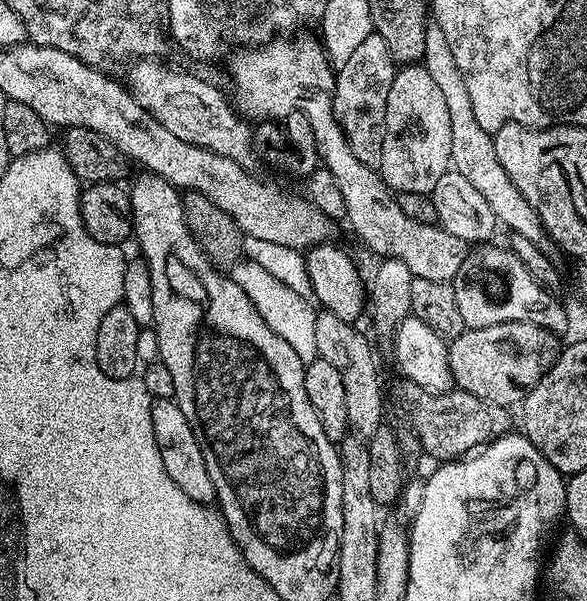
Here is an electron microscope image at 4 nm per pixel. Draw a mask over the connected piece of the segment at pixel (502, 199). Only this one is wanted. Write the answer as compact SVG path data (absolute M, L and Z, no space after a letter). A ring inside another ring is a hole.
M431 23L427 29L424 45L424 57L421 60L427 73L434 78L435 85L442 90L442 96L446 98L447 111L451 120L451 151L450 164L452 168L461 173L464 178L487 200L487 205L495 214L498 224L508 228L511 233L521 233L529 241L542 244L546 240L545 229L537 211L521 193L516 189L514 182L507 175L495 154L495 145L492 134L480 128L479 121L472 112L471 97L462 71L452 56L451 45L444 36L443 29L436 23Z

